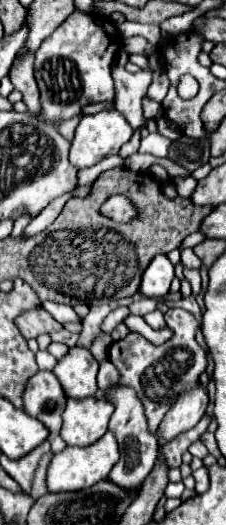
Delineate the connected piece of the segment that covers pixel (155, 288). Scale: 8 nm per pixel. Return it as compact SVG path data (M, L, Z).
M158 254L142 274L142 284L140 284L140 294L154 298L154 296L164 296L170 288L170 282L174 278L174 266L168 260L168 256Z

